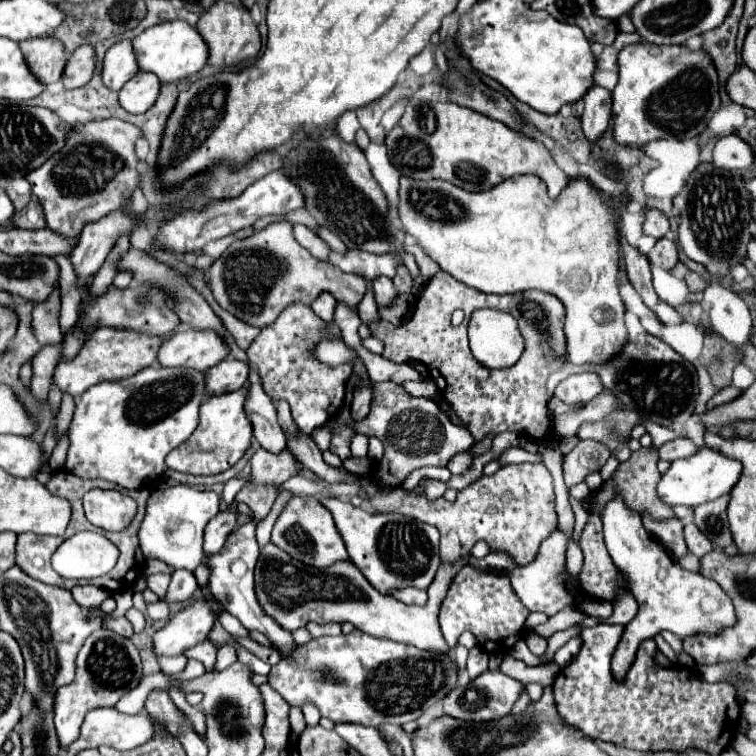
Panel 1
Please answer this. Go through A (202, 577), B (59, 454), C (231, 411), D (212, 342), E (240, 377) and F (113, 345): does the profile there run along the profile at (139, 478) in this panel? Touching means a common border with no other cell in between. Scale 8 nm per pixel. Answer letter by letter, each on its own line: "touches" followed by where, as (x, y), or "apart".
A: apart
B: touches (67, 450)
C: touches (189, 436)
D: touches (179, 366)
E: touches (203, 384)
F: touches (113, 380)

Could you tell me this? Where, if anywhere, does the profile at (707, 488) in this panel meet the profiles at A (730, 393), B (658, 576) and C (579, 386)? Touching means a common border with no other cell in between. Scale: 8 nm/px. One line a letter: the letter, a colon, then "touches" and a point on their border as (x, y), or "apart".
A: apart
B: apart
C: apart

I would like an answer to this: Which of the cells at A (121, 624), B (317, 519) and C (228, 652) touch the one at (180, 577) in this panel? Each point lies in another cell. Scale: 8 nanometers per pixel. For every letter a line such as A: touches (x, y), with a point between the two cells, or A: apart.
A: apart
B: apart
C: apart

